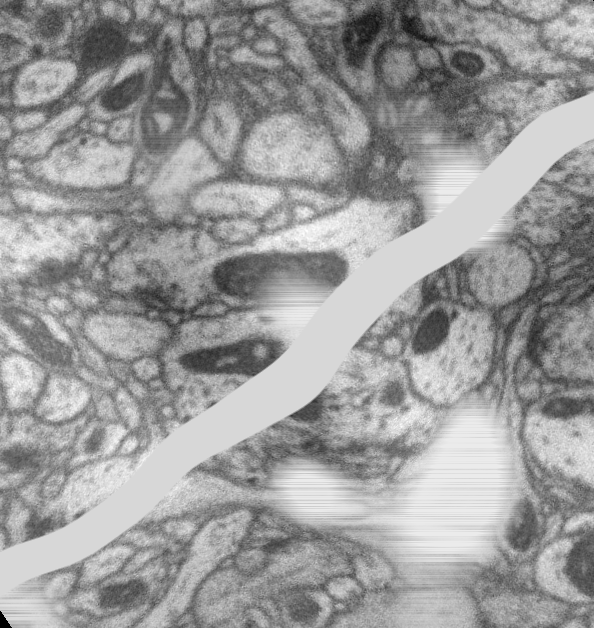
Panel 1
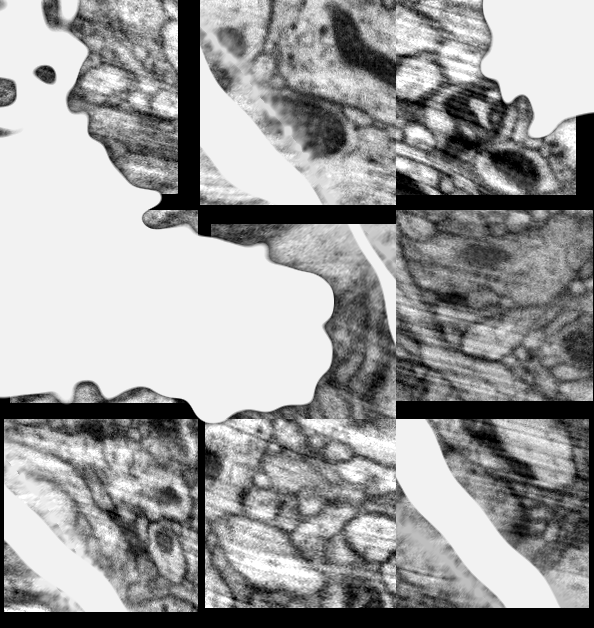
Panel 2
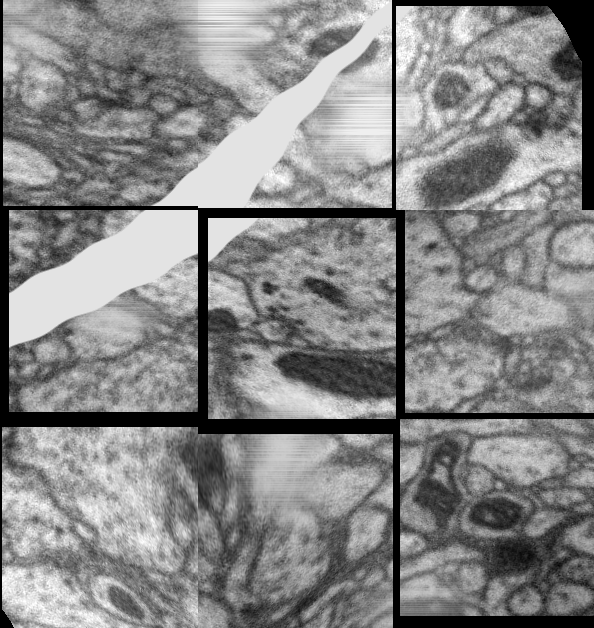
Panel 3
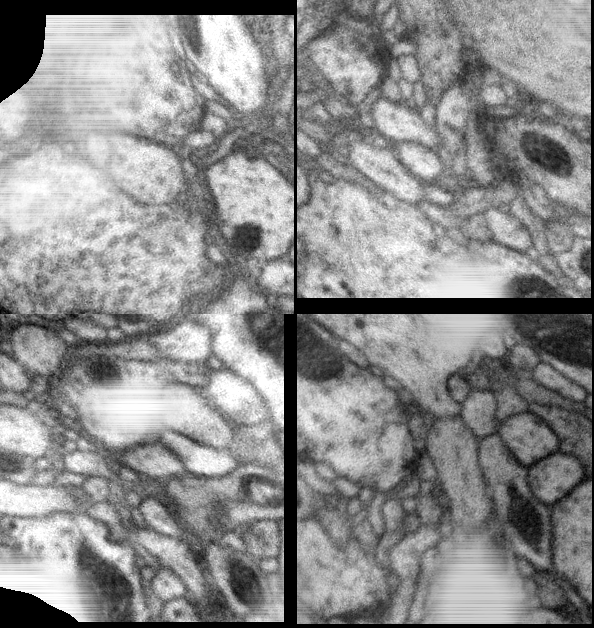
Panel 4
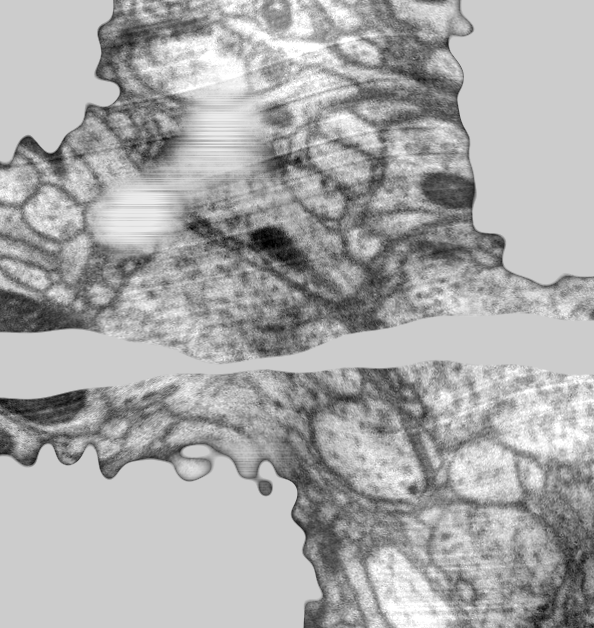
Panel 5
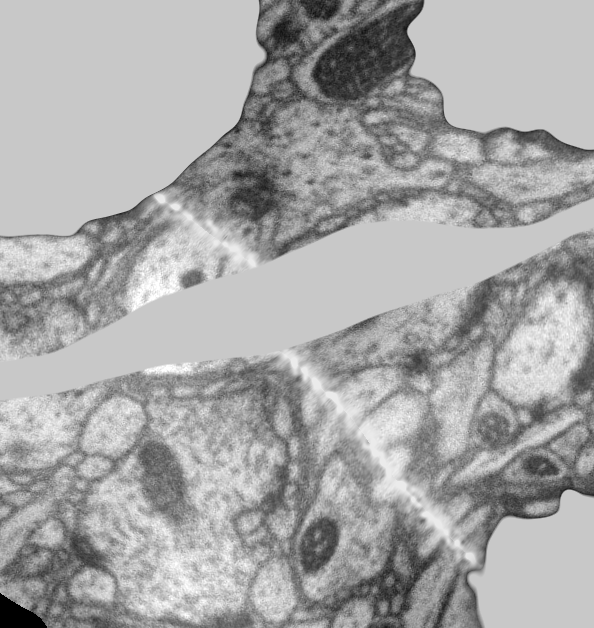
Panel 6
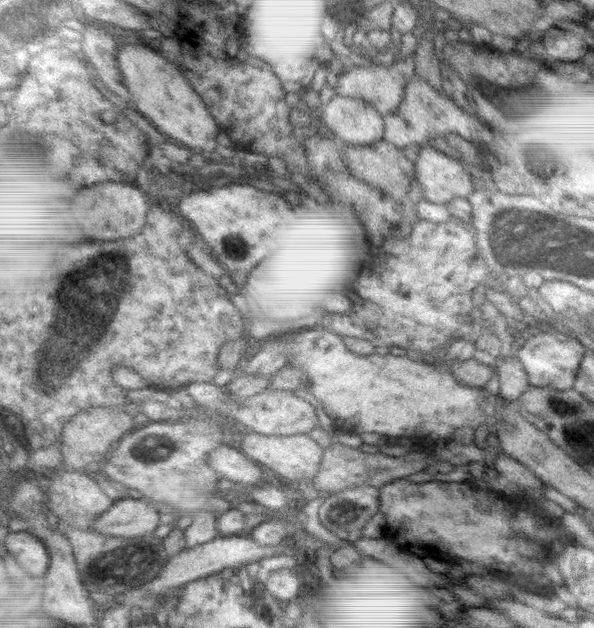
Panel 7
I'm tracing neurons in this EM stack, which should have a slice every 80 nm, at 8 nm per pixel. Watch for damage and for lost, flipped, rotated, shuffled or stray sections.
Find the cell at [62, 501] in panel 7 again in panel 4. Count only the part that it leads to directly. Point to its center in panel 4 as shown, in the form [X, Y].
[11, 374]

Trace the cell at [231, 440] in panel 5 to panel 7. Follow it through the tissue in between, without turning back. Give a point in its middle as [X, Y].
[395, 172]

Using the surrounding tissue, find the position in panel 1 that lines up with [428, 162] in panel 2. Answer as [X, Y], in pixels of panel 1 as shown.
[177, 23]

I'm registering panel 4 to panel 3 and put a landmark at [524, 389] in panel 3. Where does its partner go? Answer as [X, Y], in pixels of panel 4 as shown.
[384, 521]

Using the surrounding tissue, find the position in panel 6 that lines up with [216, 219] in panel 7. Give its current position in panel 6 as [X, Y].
[164, 282]

